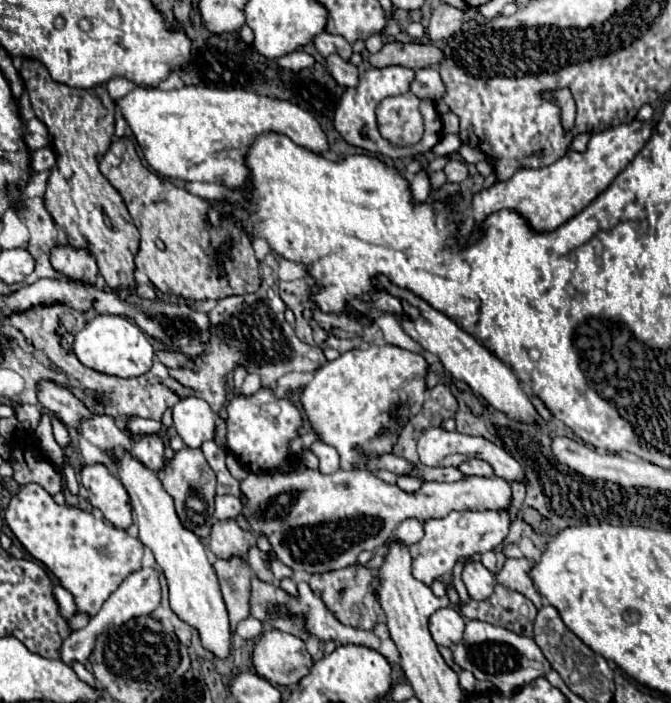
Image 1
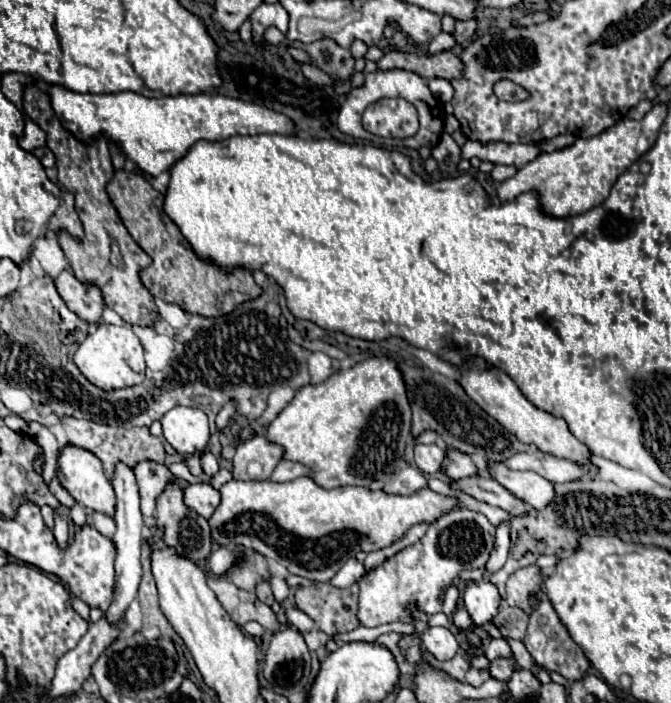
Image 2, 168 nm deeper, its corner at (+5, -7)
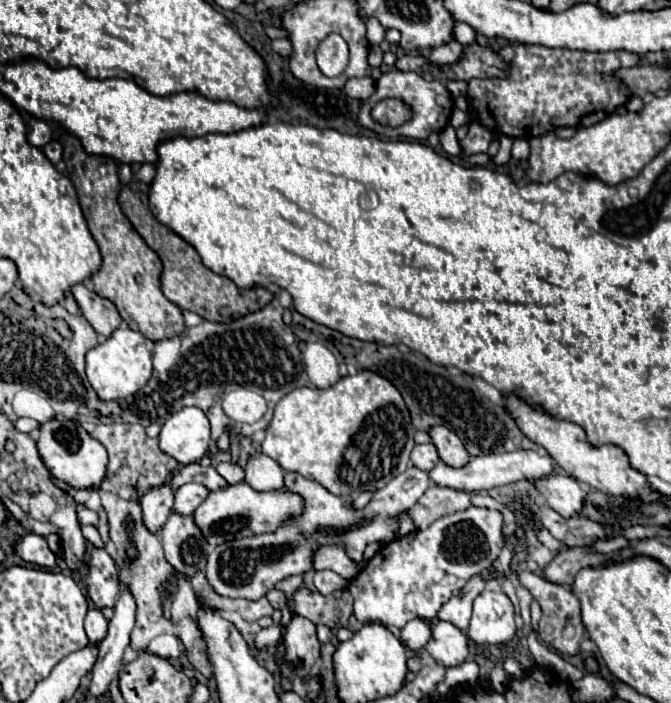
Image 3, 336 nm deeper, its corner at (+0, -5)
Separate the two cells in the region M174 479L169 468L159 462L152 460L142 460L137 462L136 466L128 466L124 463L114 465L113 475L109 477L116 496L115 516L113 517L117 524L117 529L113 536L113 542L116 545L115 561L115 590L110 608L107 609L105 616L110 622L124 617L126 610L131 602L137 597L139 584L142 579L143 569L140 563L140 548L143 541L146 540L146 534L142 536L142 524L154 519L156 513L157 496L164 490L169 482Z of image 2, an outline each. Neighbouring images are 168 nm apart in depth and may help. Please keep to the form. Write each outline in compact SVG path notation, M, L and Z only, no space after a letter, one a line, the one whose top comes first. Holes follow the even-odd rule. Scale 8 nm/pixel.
M152 460L137 462L133 471L139 487L142 515L144 520L152 520L156 513L157 496L174 479L173 474L166 465Z
M124 463L114 465L113 475L109 477L116 496L115 516L113 517L117 524L117 529L113 536L113 542L116 545L116 561L115 561L115 590L110 608L107 609L105 616L110 622L124 617L126 610L131 602L137 597L139 584L142 579L143 569L140 563L140 548L143 541L146 540L146 534L142 536L142 524L146 523L141 511L139 487L134 475L133 467Z

